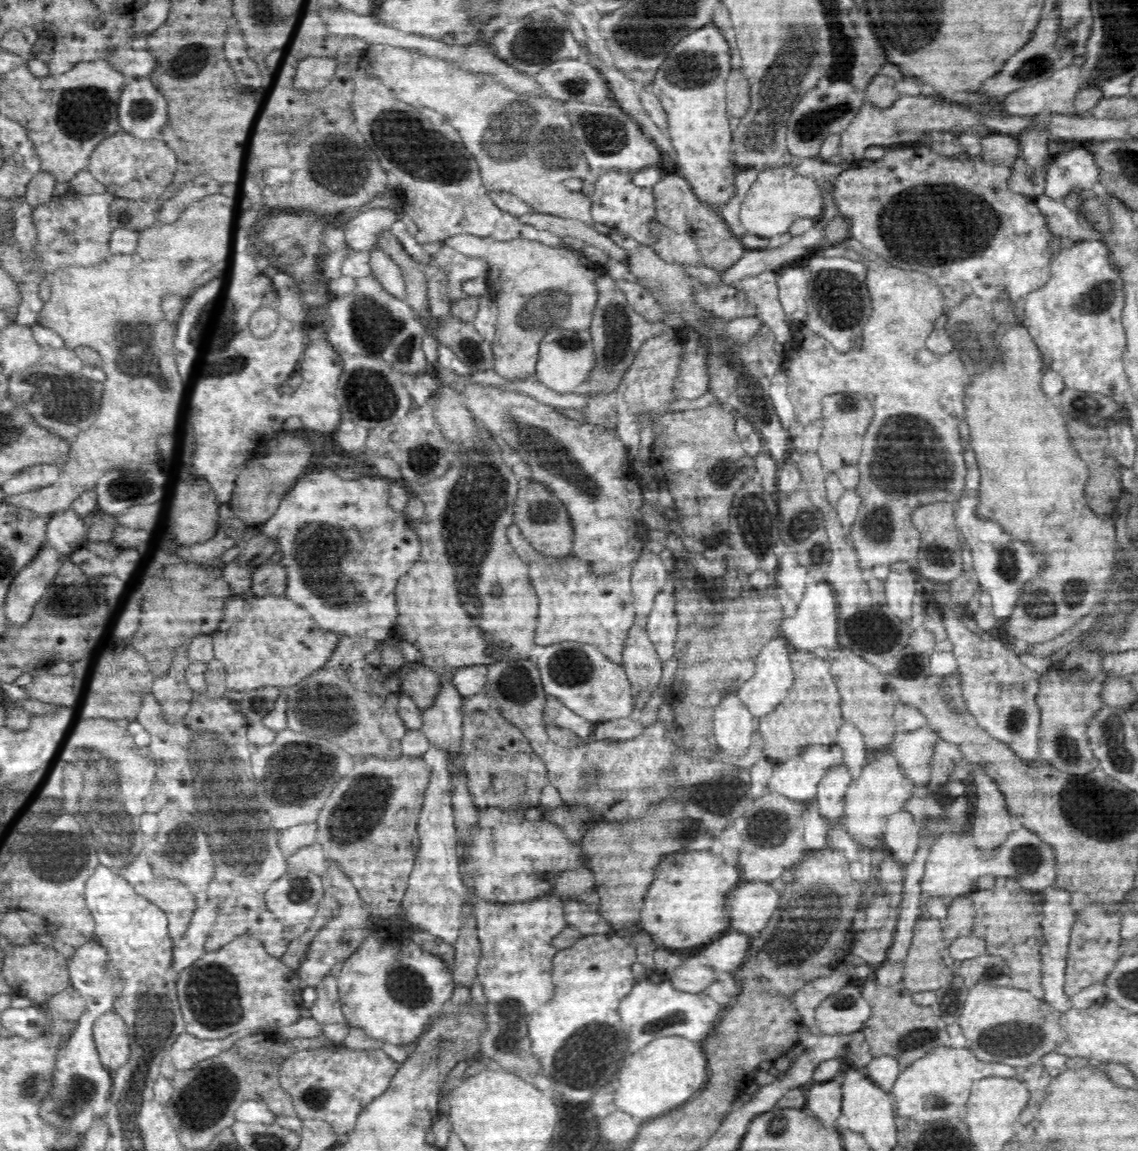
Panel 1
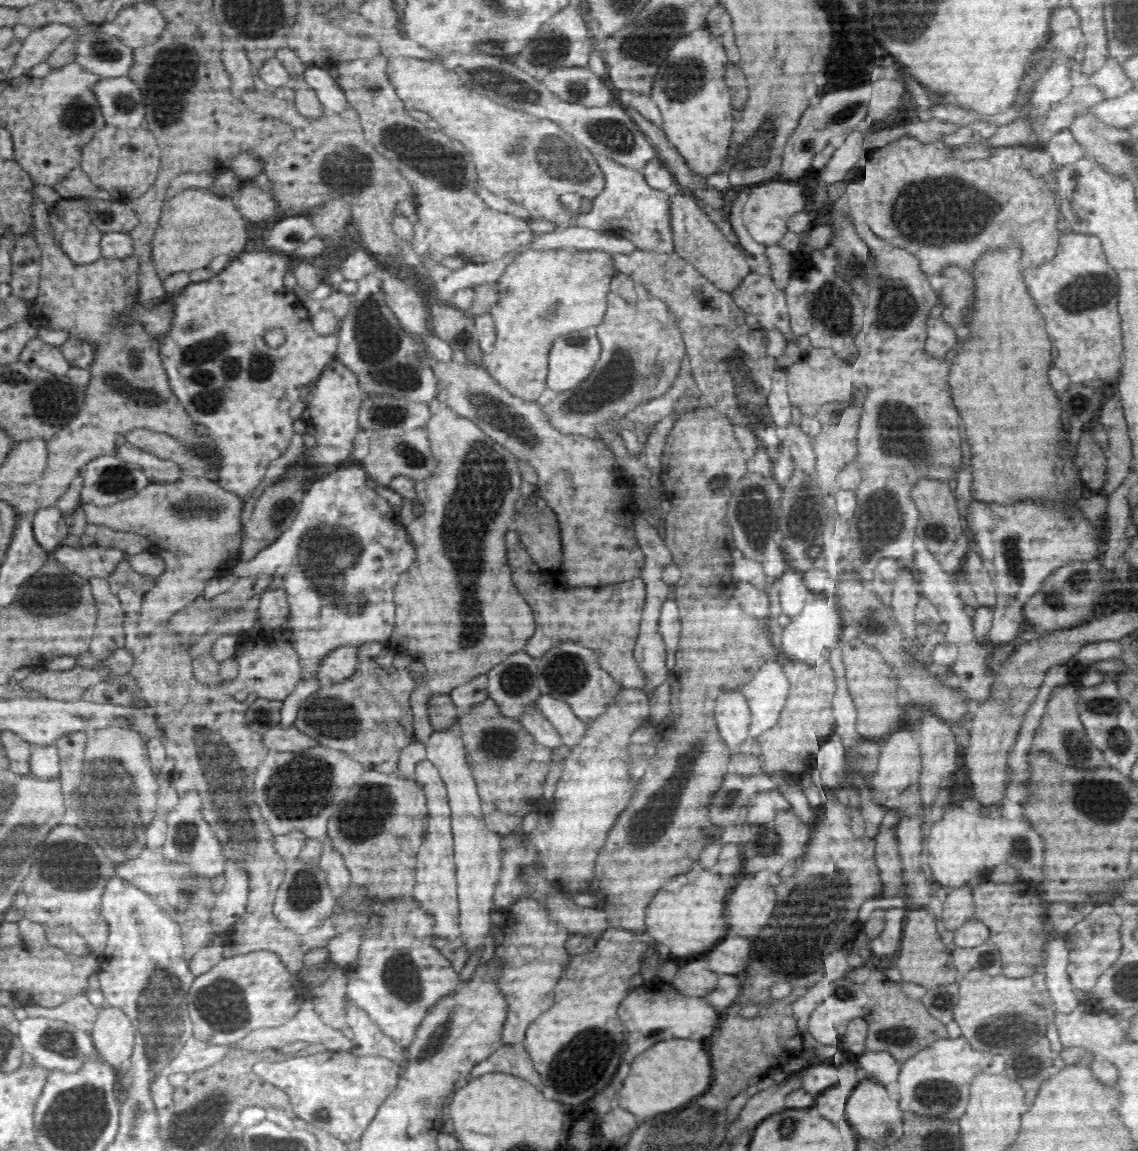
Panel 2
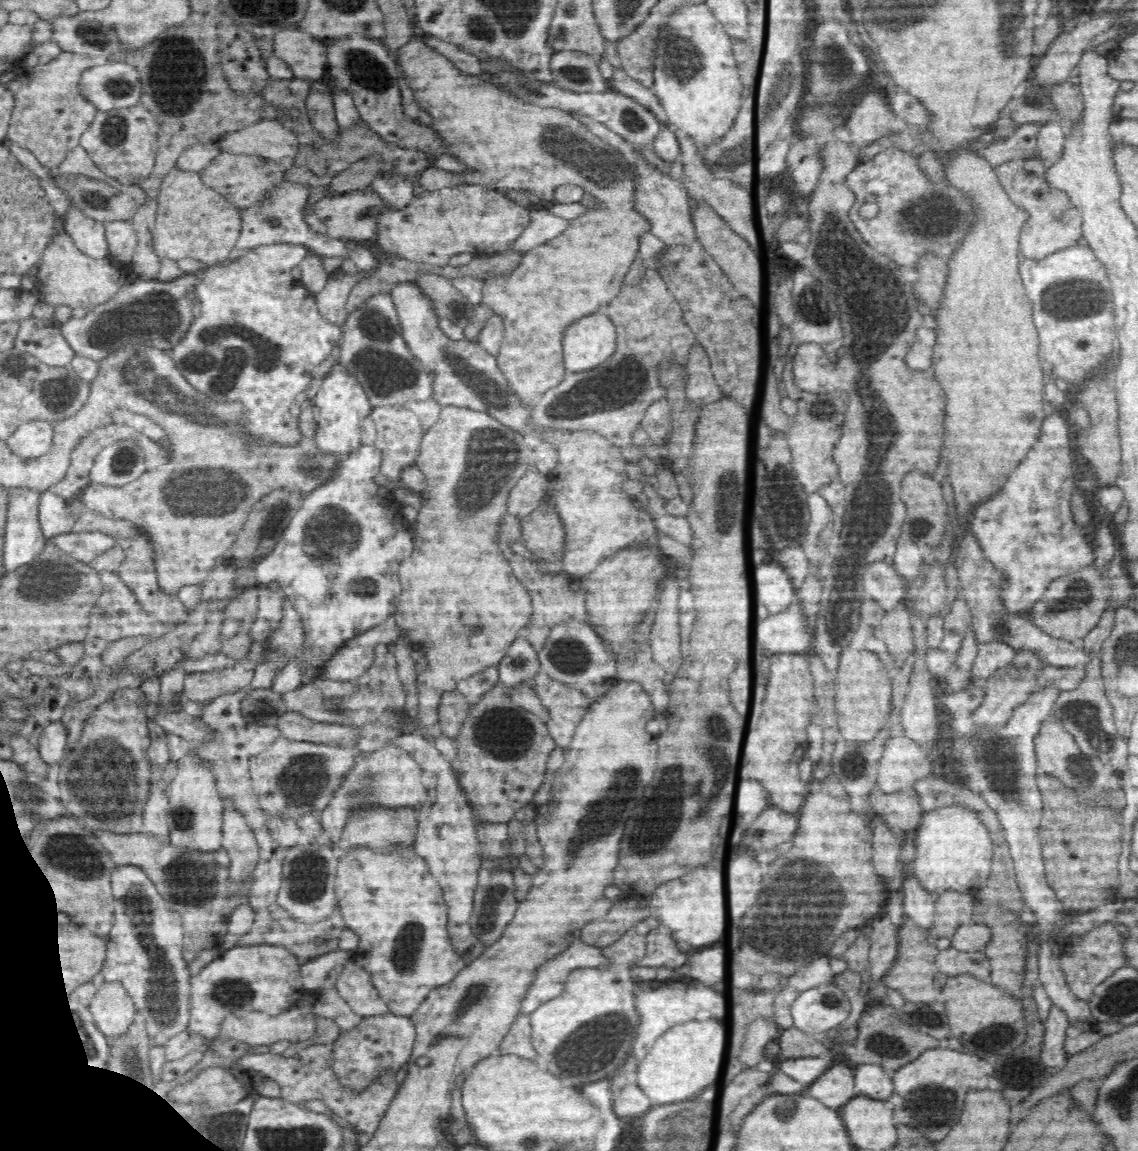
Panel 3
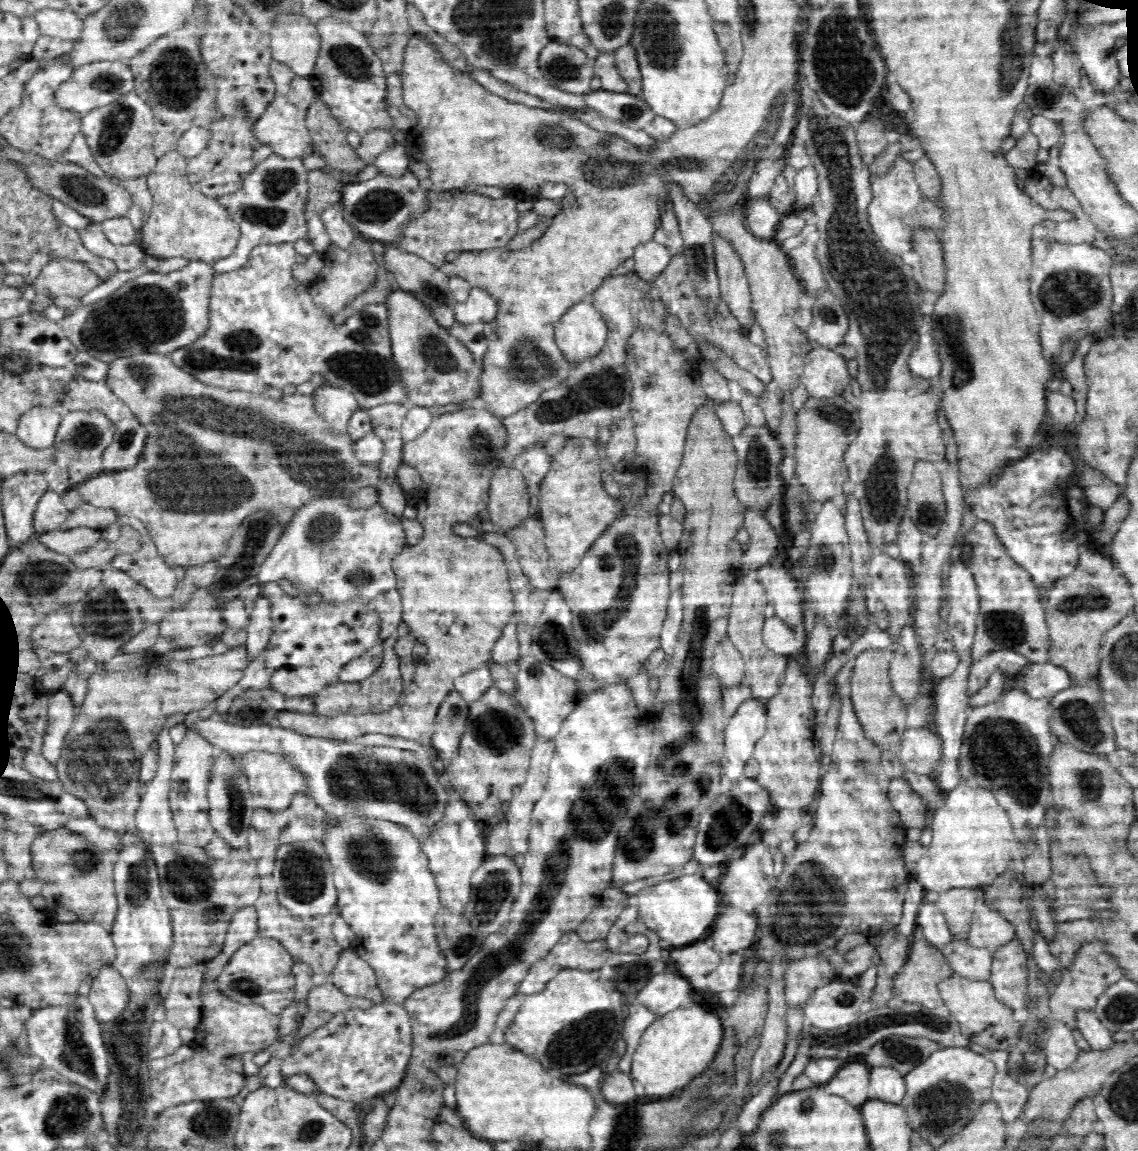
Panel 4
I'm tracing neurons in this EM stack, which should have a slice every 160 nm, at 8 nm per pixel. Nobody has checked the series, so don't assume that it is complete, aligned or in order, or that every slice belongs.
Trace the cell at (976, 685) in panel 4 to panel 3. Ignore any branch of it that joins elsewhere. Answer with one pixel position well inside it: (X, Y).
(992, 656)

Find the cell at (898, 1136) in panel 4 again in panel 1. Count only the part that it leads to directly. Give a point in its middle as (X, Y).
(867, 1109)

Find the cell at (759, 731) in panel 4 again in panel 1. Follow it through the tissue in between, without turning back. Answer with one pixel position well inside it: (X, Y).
(773, 679)

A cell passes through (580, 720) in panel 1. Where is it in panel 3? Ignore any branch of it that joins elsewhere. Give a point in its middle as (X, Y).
(566, 704)

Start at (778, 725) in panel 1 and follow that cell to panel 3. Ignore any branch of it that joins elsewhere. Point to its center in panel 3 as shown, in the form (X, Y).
(773, 750)

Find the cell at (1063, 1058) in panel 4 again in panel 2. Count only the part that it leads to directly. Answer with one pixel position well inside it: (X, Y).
(1057, 980)

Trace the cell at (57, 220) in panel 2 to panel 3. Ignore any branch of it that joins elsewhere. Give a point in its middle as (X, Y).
(91, 238)

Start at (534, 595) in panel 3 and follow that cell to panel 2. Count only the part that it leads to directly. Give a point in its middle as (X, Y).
(607, 620)

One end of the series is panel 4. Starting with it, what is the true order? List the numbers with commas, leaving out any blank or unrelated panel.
4, 3, 2, 1

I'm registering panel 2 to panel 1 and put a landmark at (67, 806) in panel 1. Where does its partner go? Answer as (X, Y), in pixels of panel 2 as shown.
(81, 820)

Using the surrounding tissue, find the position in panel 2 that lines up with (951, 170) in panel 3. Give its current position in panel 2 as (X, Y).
(960, 161)

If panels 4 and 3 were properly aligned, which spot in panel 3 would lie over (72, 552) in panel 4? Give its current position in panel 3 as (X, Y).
(74, 552)

